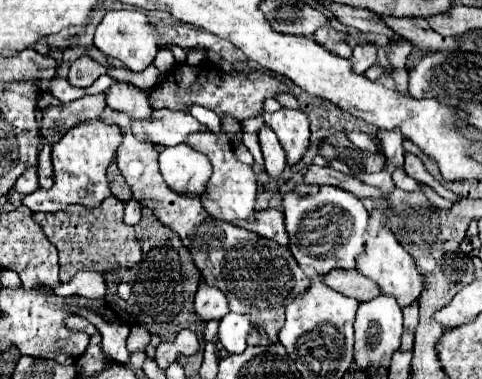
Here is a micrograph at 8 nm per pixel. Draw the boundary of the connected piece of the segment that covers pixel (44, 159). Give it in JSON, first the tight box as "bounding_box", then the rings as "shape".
{"bounding_box":[38,144,52,188],"shape":[[[44,144],[38,154],[38,182],[42,188],[52,188],[52,160],[50,160],[50,144]]]}

